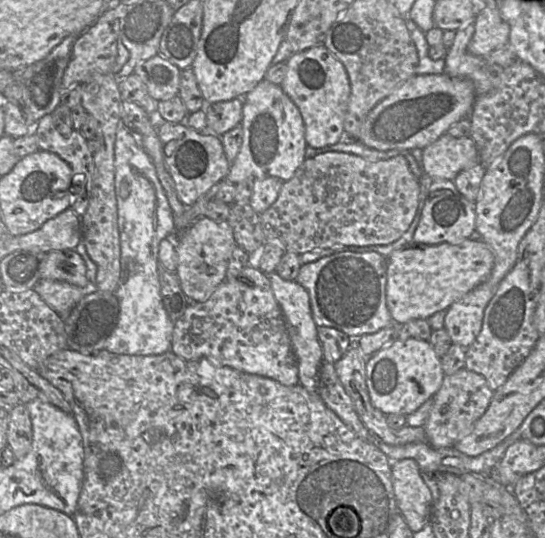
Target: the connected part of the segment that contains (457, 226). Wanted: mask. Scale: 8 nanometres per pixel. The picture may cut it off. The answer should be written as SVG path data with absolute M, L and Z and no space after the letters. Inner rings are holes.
M433 180L421 212L419 224L413 236L414 243L436 245L460 243L471 238L476 230L475 202L467 200L453 180Z

